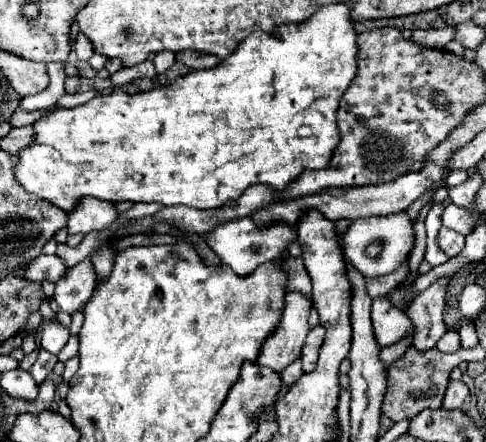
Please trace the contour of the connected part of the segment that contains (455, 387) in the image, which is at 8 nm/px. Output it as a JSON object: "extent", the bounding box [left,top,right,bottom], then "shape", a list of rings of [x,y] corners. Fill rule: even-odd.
{"extent":[444,381,468,409],"shape":[[[450,381],[448,383],[448,389],[446,389],[446,395],[444,395],[444,409],[460,409],[462,401],[468,397],[468,387],[464,381]]]}

